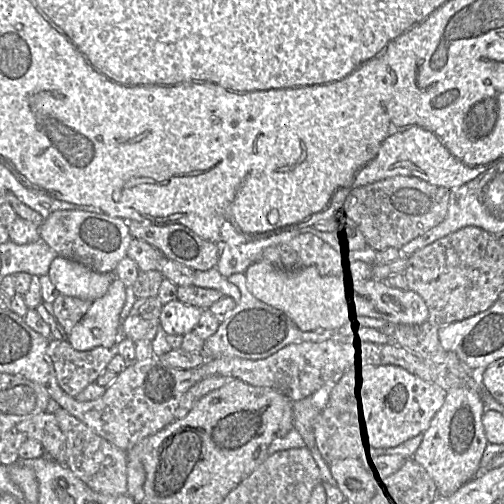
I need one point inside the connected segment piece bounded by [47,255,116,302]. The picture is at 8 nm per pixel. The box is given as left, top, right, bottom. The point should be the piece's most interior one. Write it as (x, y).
(70, 278)

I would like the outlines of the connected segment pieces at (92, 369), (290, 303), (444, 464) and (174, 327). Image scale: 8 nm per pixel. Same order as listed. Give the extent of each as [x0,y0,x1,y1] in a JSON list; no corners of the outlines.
[[47,339,118,397],[244,260,369,332],[413,388,488,497],[159,300,202,335]]

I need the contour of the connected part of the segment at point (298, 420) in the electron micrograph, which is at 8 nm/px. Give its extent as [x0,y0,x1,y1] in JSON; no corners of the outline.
[292,381,335,450]

